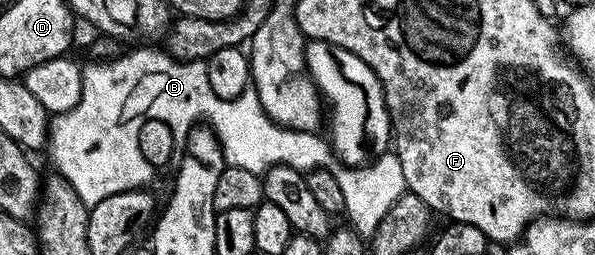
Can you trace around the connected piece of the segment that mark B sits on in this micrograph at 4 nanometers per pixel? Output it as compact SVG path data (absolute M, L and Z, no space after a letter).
M137 47L137 48L141 48L141 49L135 50L134 53L126 53L125 51L125 52L122 52L118 56L114 56L112 59L106 60L104 63L95 63L99 65L88 66L86 64L84 66L83 76L81 78L81 98L79 99L79 103L75 103L75 107L71 107L71 111L67 111L66 113L56 114L56 116L54 116L51 121L51 140L48 142L48 145L47 145L47 154L49 153L50 159L53 160L54 167L57 168L54 170L56 170L56 172L59 174L59 176L61 176L61 178L63 178L64 181L66 181L67 183L71 183L71 187L75 191L75 195L83 202L85 206L92 207L94 205L98 205L100 201L102 201L103 199L107 199L111 195L115 195L116 193L122 193L123 191L131 191L134 187L140 186L142 183L145 183L145 180L147 180L148 177L152 175L152 173L155 173L154 166L149 165L147 163L147 159L143 159L143 151L139 151L139 127L141 126L141 122L146 121L147 119L159 119L163 123L167 123L171 127L171 131L173 132L174 142L183 143L186 141L186 139L189 138L189 130L194 128L194 126L196 126L198 122L200 122L197 120L199 120L200 117L202 117L203 120L209 121L210 126L208 125L208 128L211 130L211 133L212 133L211 128L213 128L214 135L217 136L219 140L221 140L221 153L223 156L226 157L224 160L228 162L228 164L234 165L235 167L247 167L247 171L251 171L252 173L256 173L258 175L264 175L265 172L267 172L267 170L269 170L270 167L273 165L286 165L287 167L291 167L292 169L300 169L302 171L312 171L315 169L329 169L330 168L331 163L329 163L329 157L331 161L331 149L330 149L330 146L327 144L326 138L324 136L322 136L323 138L321 138L321 135L318 135L316 132L304 133L303 130L287 129L282 125L278 125L276 122L274 122L273 120L271 120L271 118L268 117L267 111L263 109L263 105L261 104L260 100L258 99L256 95L236 97L235 99L231 99L230 101L224 101L223 99L219 99L219 95L215 95L215 91L211 91L211 87L207 83L207 67L205 66L204 60L177 61L175 58L169 56L166 52L160 51L160 53L156 53L156 51L153 50L153 47Z

